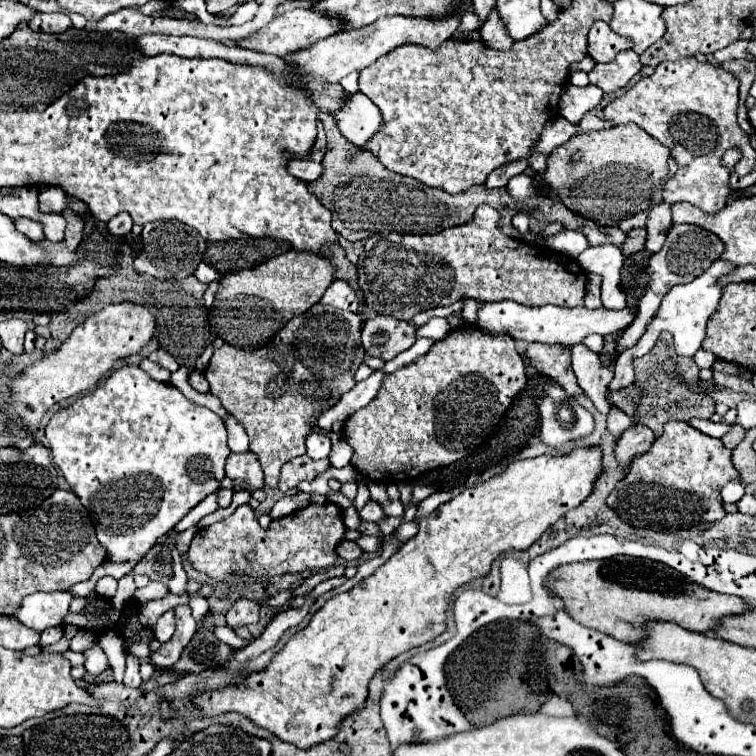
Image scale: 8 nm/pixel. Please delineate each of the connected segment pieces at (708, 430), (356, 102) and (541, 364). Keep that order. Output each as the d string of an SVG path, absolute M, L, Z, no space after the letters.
M688 420L688 424L704 434L708 434L708 436L712 436L712 438L722 438L732 428L728 424L716 424L712 420Z
M360 92L350 94L342 108L330 114L334 116L342 136L350 140L356 148L362 148L368 138L372 138L382 126L380 110L372 104L370 98L362 96Z
M534 342L534 344L528 344L526 356L530 358L530 364L538 372L554 378L566 390L568 396L580 396L582 394L582 388L578 386L574 372L570 370L570 352L564 346L536 344Z

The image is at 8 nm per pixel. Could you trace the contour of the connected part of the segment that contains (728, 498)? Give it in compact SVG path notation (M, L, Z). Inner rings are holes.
M732 480L722 488L724 502L738 502L744 496L744 484L740 480Z

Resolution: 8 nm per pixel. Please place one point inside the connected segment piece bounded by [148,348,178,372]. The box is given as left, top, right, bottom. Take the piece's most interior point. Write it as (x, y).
(160, 356)

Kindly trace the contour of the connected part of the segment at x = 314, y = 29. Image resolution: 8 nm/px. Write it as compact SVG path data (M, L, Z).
M298 8L298 10L276 14L270 24L266 24L264 28L260 28L258 32L254 32L248 38L236 40L234 46L254 50L254 52L264 52L264 54L276 54L280 58L286 58L294 50L306 48L312 42L328 38L328 36L332 36L332 34L336 34L340 30L342 30L342 22L338 22L336 18L326 18L326 16L322 16L322 14L318 14L318 12L310 10L310 8Z

